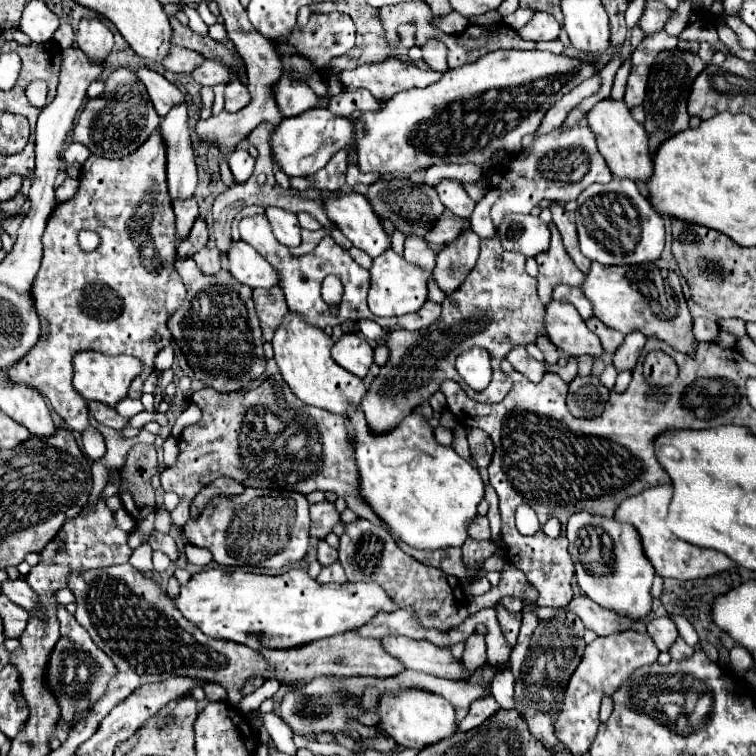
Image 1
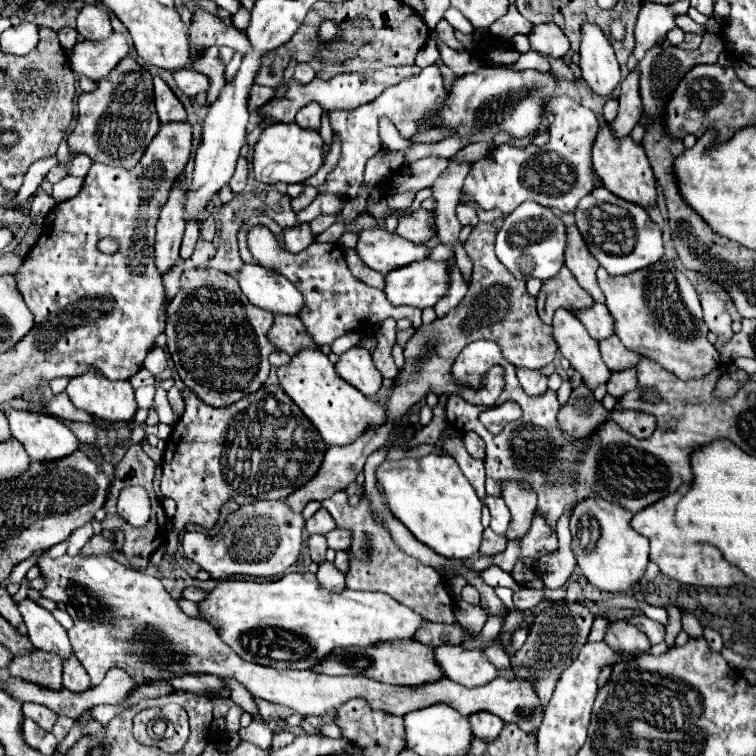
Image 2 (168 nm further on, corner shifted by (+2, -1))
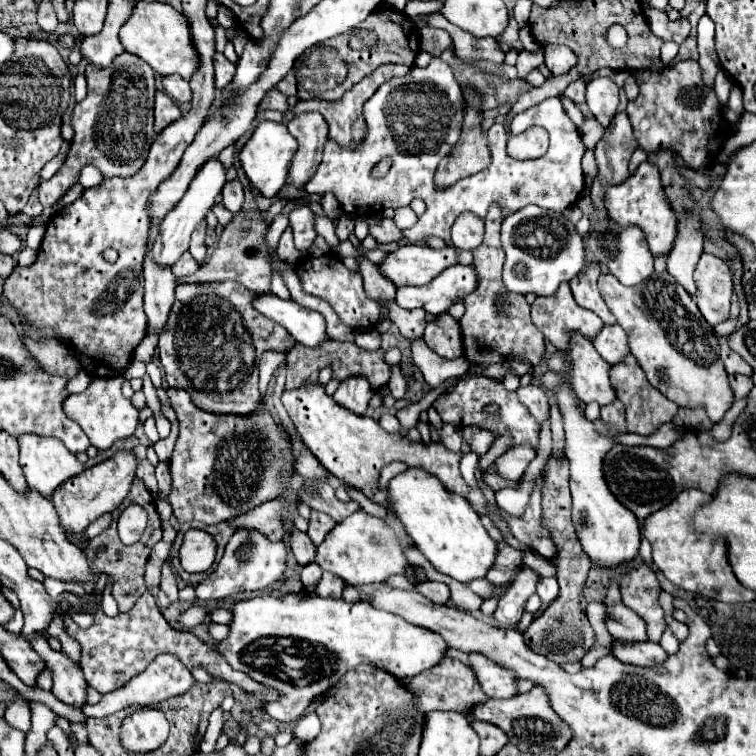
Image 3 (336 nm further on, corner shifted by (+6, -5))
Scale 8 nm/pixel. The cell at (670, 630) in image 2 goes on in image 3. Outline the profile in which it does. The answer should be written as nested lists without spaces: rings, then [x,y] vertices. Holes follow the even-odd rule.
[[[639,566],[625,574],[619,582],[621,598],[627,608],[637,612],[649,624],[649,640],[659,642],[667,628],[663,608],[659,606],[661,586],[649,566]]]

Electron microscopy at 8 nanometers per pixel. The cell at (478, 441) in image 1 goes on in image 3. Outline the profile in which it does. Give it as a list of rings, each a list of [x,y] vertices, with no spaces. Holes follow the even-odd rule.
[[[465,426],[463,428],[463,440],[469,444],[469,448],[477,454],[477,456],[483,456],[489,446],[493,444],[493,434],[491,432],[485,432],[481,428],[471,428],[471,426]]]

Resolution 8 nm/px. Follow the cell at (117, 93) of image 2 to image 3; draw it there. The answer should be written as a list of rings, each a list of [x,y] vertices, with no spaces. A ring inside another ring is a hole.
[[[123,52],[109,68],[87,68],[87,98],[73,108],[71,126],[75,130],[71,150],[61,170],[47,182],[39,184],[39,200],[51,206],[71,188],[83,166],[93,164],[105,178],[133,176],[145,162],[149,146],[155,138],[153,130],[153,96],[155,72],[141,58]]]

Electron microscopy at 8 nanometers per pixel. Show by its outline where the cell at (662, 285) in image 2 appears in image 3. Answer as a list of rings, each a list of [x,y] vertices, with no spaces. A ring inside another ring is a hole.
[[[601,274],[599,276],[599,292],[617,318],[617,324],[627,332],[629,340],[629,352],[637,358],[639,366],[643,368],[647,380],[651,386],[655,386],[661,394],[665,394],[669,400],[673,400],[677,406],[705,406],[707,416],[713,422],[719,422],[723,414],[729,410],[733,402],[733,392],[727,382],[727,372],[723,368],[723,362],[719,358],[719,340],[713,334],[713,328],[703,320],[695,300],[687,294],[687,290],[673,280],[673,276],[665,274],[653,274],[651,278],[643,280],[637,286],[621,286],[615,276]]]

